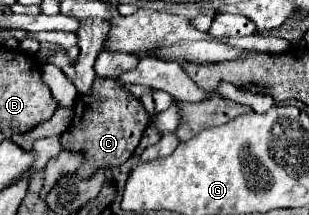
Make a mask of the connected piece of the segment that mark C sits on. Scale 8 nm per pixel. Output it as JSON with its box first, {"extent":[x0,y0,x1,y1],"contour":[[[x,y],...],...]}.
{"extent":[61,78,151,178],"contour":[[[95,78],[89,94],[79,94],[75,100],[75,118],[69,130],[61,136],[61,146],[71,152],[83,154],[83,164],[75,172],[77,178],[91,178],[101,168],[123,164],[137,148],[151,118],[141,100],[123,88],[119,80]]]}

